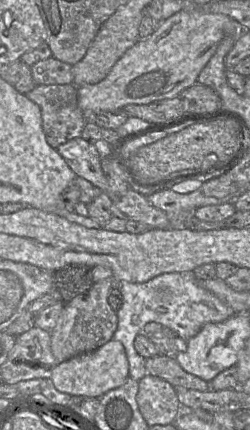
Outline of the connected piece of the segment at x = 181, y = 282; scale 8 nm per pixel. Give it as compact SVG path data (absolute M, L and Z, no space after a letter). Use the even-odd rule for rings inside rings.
M193 271L164 273L144 283L117 283L122 294L122 305L116 312L117 329L113 339L123 344L129 363L129 378L141 380L146 373L145 358L134 348L134 340L149 322L159 323L174 330L188 341L208 323L223 322L234 315L231 307L201 286Z

